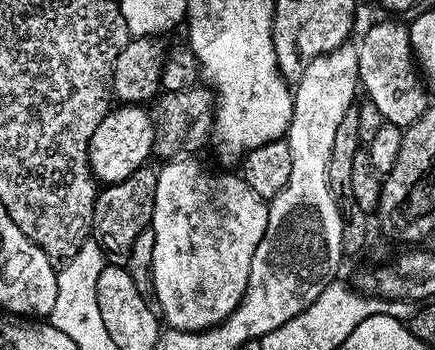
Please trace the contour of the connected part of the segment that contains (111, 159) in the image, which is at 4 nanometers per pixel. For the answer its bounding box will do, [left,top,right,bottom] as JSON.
[89,105,154,185]

